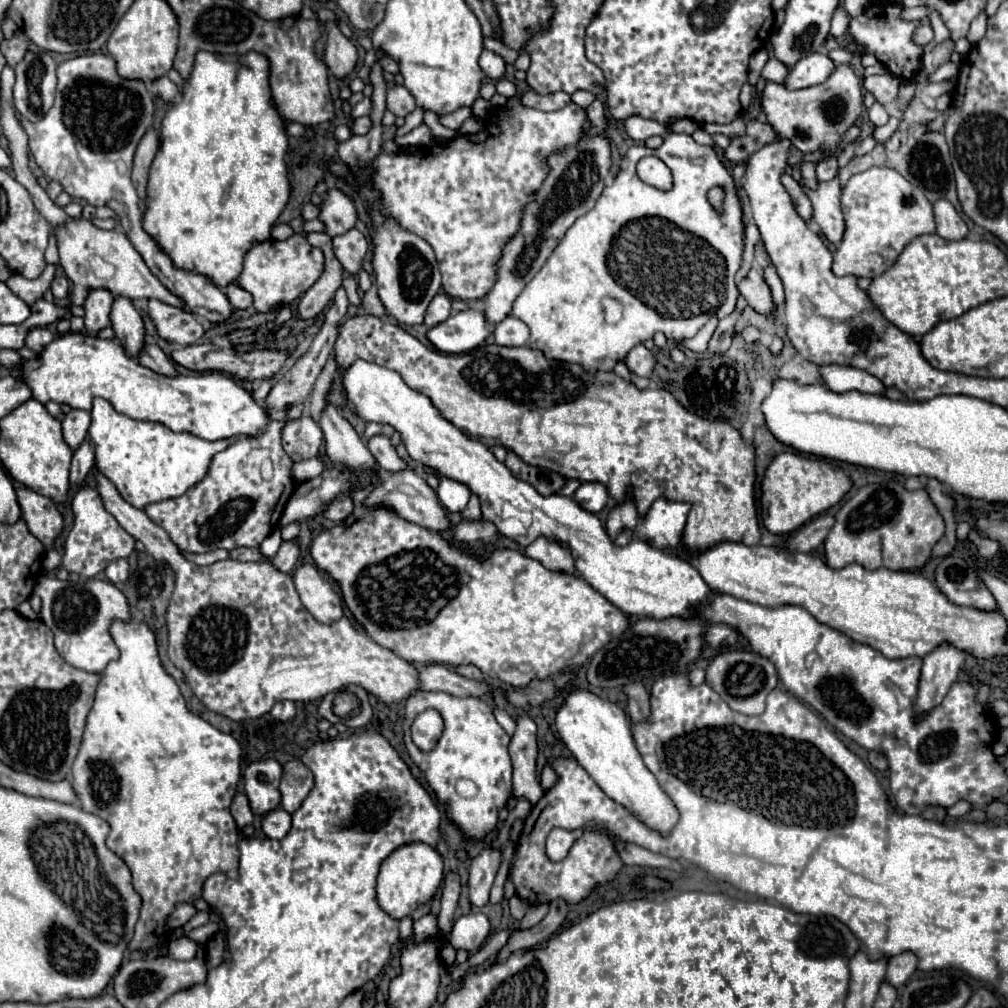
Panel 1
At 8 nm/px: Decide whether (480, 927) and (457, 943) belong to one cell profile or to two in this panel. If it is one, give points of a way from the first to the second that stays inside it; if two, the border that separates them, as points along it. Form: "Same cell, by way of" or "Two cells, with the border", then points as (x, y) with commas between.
Same cell, by way of (467, 934)

